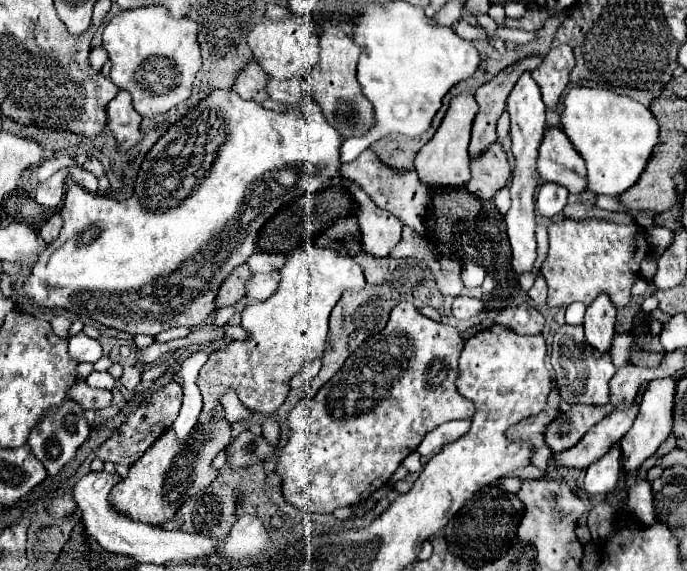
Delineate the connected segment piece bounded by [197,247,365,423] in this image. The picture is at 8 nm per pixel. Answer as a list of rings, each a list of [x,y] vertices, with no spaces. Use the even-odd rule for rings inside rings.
[[[311,247],[291,253],[281,269],[281,283],[275,295],[243,309],[243,329],[247,331],[247,339],[231,341],[227,349],[221,349],[219,353],[213,351],[201,367],[197,377],[203,395],[199,423],[213,419],[221,395],[229,389],[237,393],[245,407],[263,415],[273,415],[287,399],[291,377],[309,361],[323,355],[329,313],[341,293],[345,289],[361,289],[363,285],[363,271],[347,253]]]

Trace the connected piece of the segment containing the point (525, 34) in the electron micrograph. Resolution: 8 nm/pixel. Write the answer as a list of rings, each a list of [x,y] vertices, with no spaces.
[[[497,29],[497,35],[503,41],[515,41],[515,43],[531,43],[537,37],[535,31],[523,31],[523,29]]]

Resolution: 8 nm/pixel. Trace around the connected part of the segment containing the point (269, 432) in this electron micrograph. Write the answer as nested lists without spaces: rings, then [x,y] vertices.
[[[267,417],[267,421],[263,423],[263,437],[269,441],[269,443],[277,443],[277,439],[281,437],[279,433],[279,423],[275,417]]]

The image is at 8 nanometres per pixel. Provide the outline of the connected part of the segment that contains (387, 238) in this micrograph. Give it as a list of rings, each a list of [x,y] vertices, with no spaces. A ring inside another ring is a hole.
[[[343,181],[347,193],[355,201],[355,215],[361,231],[361,241],[367,247],[367,253],[375,259],[383,259],[389,255],[389,251],[399,243],[401,239],[401,221],[393,217],[391,213],[379,209],[365,197],[363,189],[351,181]]]

